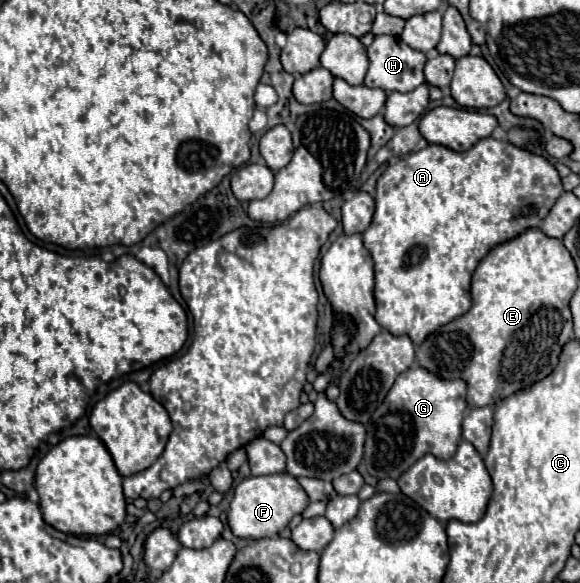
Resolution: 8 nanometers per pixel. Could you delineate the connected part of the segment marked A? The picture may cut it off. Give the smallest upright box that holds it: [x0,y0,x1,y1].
[363,138,563,344]

